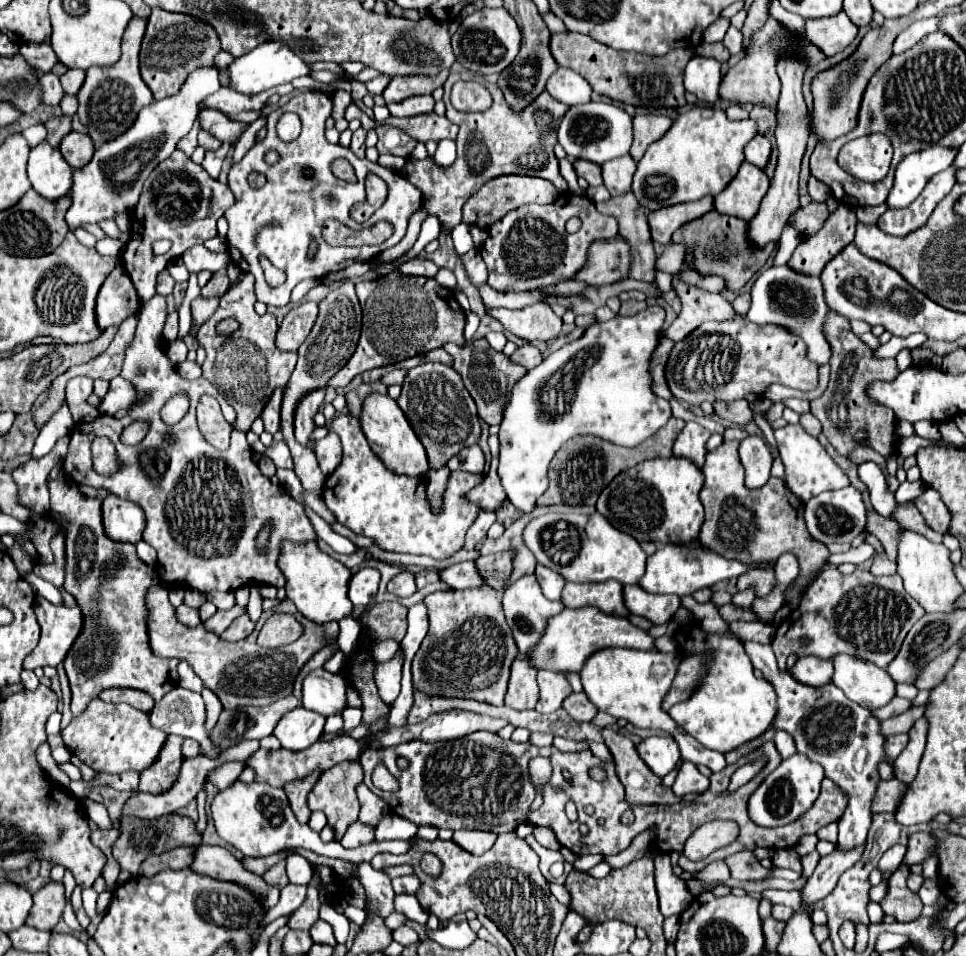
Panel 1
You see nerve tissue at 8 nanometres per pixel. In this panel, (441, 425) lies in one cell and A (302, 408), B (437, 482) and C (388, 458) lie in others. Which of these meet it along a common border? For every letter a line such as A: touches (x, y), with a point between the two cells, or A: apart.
A: apart
B: touches (438, 468)
C: touches (414, 432)

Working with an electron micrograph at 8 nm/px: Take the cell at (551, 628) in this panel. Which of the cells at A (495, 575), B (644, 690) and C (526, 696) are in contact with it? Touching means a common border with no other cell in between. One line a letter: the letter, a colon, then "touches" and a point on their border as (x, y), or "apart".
A: apart
B: touches (616, 647)
C: touches (531, 663)

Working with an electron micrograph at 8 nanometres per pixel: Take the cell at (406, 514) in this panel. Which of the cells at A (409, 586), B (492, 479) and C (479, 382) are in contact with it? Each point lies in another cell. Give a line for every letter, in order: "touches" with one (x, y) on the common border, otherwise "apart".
A: apart
B: touches (473, 488)
C: apart

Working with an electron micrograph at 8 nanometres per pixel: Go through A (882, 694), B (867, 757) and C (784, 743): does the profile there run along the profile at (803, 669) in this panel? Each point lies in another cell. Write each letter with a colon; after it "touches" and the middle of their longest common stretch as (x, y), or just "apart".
A: touches (832, 670)
B: touches (806, 684)
C: apart

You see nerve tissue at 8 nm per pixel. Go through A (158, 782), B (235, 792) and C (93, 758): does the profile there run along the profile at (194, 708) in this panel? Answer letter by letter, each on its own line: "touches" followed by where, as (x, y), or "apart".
A: touches (176, 734)
B: apart
C: touches (155, 727)

